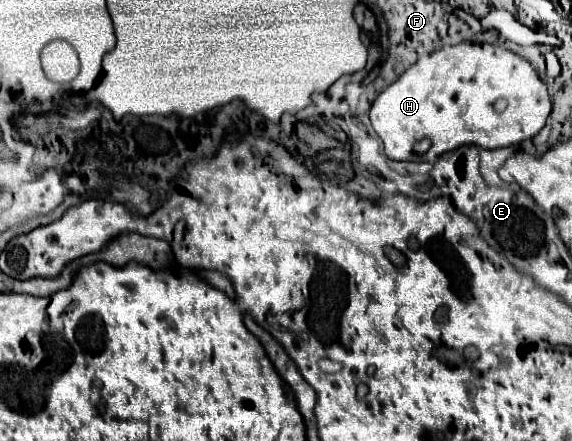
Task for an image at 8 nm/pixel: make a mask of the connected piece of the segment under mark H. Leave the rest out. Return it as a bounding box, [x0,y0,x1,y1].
[371,43,551,161]

